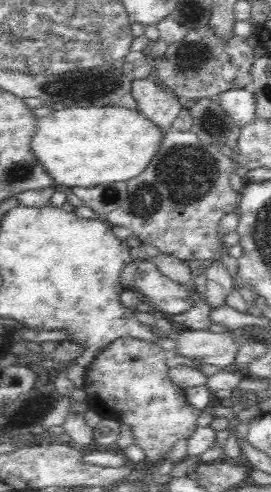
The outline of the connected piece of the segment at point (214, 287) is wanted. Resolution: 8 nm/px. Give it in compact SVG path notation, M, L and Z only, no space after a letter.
M218 260L206 268L206 288L204 301L210 306L210 311L226 305L226 297L232 291L234 280L228 274L226 267Z

